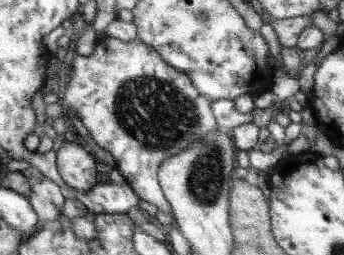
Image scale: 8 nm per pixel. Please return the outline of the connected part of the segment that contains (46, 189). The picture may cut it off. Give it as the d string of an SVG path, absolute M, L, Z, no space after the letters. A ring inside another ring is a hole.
M44 175L40 180L31 183L30 203L38 214L39 222L55 222L62 215L65 198L62 188Z

